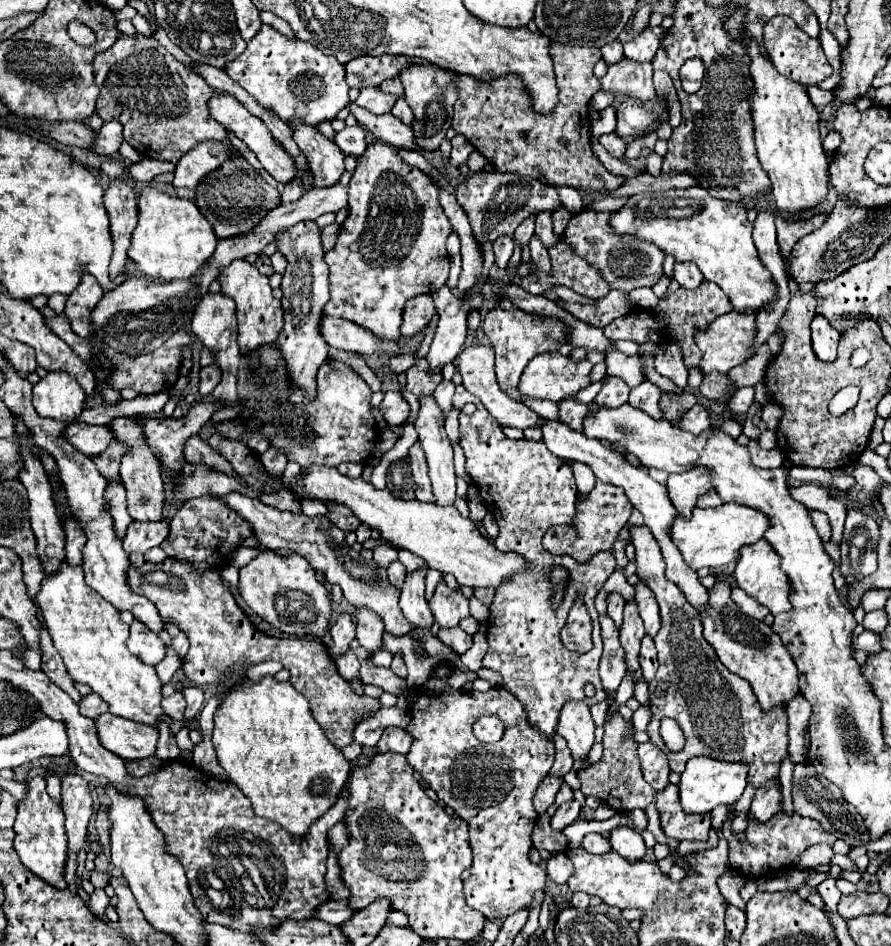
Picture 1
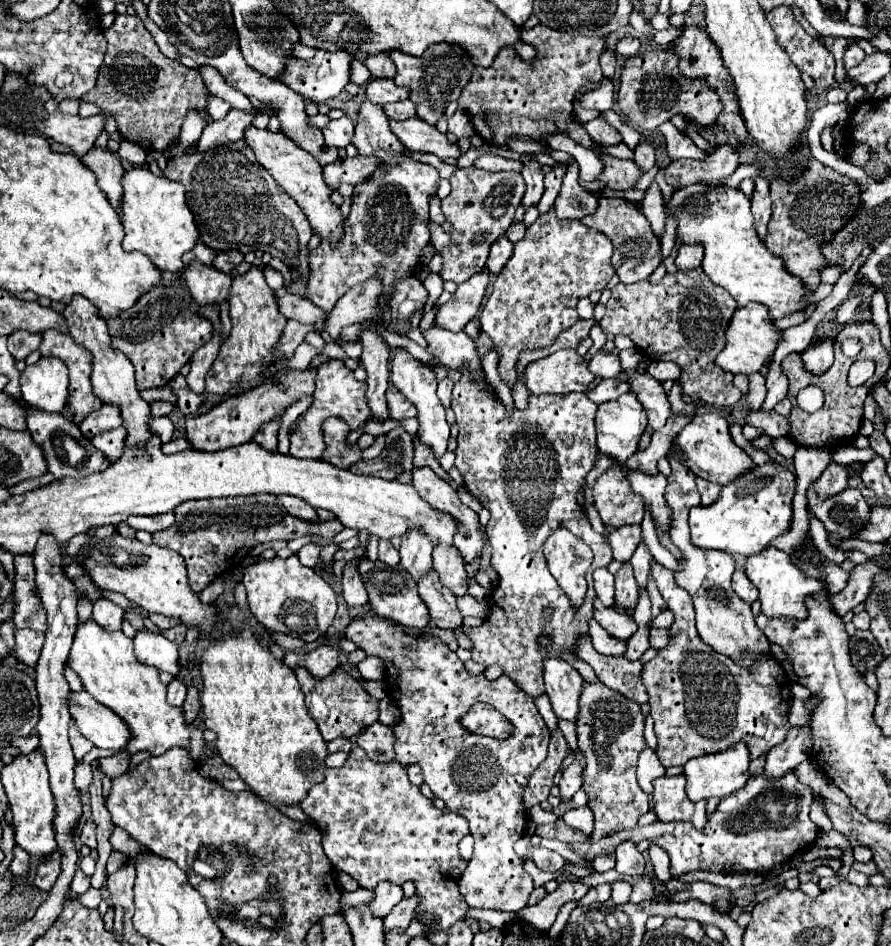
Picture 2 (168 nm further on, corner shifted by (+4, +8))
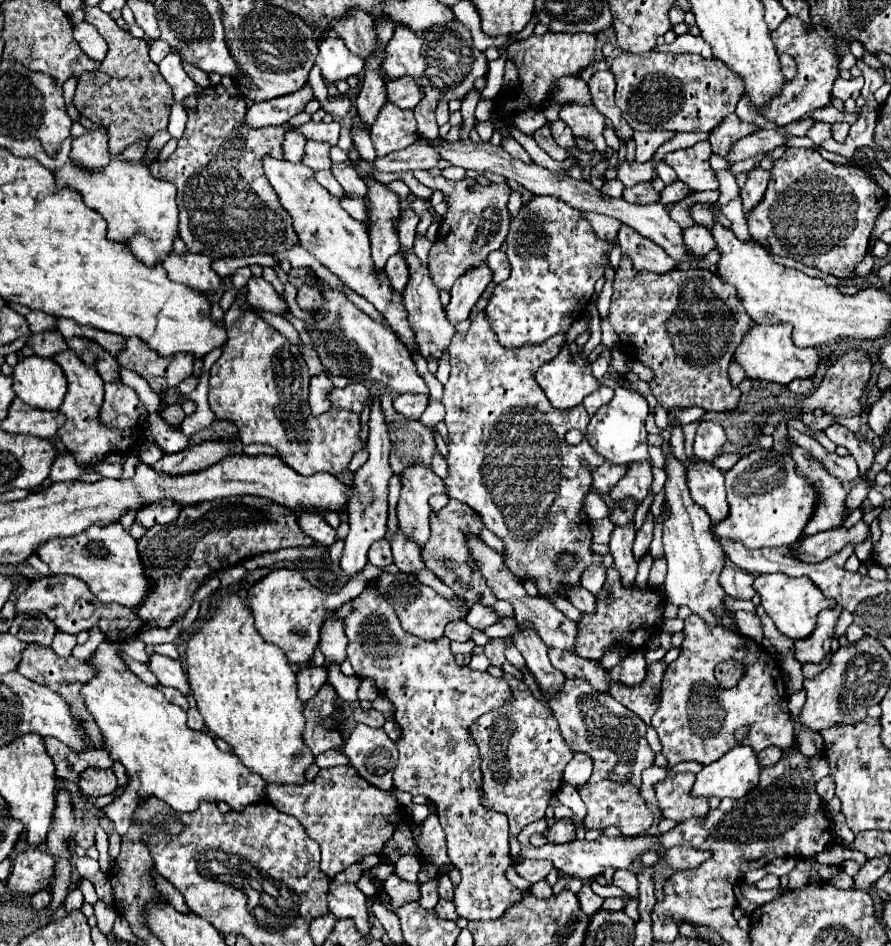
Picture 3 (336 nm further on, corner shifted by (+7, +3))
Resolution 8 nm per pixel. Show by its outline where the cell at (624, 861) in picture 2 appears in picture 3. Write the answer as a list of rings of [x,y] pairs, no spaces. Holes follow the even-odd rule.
[[[618,869],[614,873],[614,881],[612,881],[618,889],[622,889],[630,899],[638,899],[638,879],[634,873],[630,871],[622,871]]]

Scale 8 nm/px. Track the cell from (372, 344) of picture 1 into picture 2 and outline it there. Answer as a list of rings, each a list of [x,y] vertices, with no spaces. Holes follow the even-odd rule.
[[[281,288],[279,292],[275,292],[277,296],[277,304],[279,304],[279,312],[283,312],[285,318],[293,318],[301,324],[313,326],[315,332],[323,332],[325,330],[325,312],[319,310],[311,300],[299,298],[299,296],[291,296],[285,292],[285,288]]]

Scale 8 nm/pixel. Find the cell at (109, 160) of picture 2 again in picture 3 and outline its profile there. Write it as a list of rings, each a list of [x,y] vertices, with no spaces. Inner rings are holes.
[[[92,129],[72,141],[70,157],[74,157],[74,163],[80,167],[94,171],[102,165],[108,165],[110,153],[108,153],[108,133],[102,129]]]

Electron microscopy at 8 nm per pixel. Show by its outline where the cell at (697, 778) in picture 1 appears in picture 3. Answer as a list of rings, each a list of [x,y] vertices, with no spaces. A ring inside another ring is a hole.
[[[736,745],[718,761],[706,765],[692,787],[694,797],[740,799],[758,785],[760,763],[748,745]]]

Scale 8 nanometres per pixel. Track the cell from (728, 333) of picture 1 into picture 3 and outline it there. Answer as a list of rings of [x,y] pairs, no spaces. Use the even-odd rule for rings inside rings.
[[[756,325],[748,331],[742,345],[736,349],[736,361],[744,367],[748,379],[760,379],[770,383],[788,385],[790,381],[804,377],[812,379],[818,371],[820,355],[814,347],[802,349],[792,341],[792,325]]]

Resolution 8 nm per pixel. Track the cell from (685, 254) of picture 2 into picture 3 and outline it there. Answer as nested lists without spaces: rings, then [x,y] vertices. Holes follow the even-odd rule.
[[[692,225],[692,227],[684,229],[684,241],[694,257],[704,257],[708,251],[712,251],[716,247],[716,241],[714,241],[710,229],[702,227],[702,225]]]

